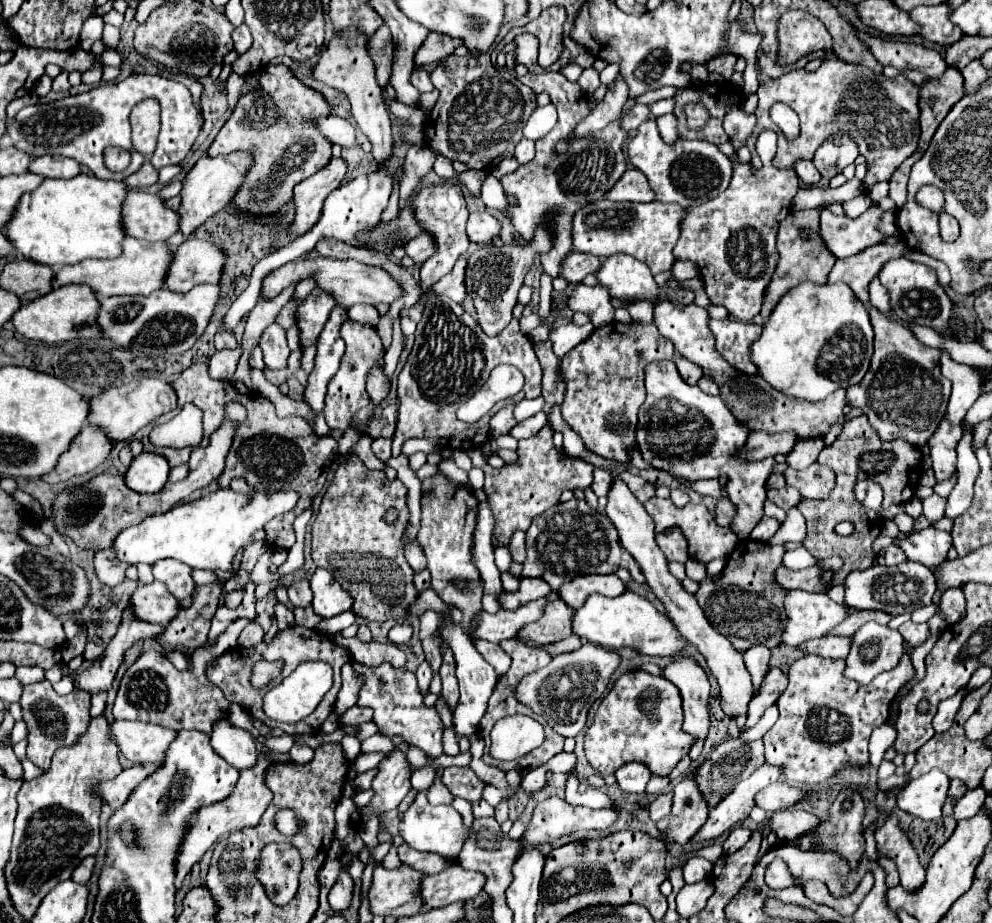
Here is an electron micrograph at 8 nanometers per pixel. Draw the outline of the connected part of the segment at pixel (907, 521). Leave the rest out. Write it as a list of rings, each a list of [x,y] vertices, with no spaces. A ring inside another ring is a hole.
[[[905,512],[897,514],[897,516],[893,518],[893,522],[897,524],[897,528],[899,528],[903,534],[907,534],[907,532],[913,530],[913,518],[911,518],[909,514],[905,514]]]

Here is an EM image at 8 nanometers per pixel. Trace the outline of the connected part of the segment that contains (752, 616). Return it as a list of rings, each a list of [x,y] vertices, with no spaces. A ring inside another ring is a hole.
[[[741,540],[739,546],[727,556],[727,564],[719,578],[705,578],[699,582],[699,592],[695,598],[709,624],[731,640],[733,648],[741,654],[757,644],[765,644],[769,648],[777,648],[781,644],[781,634],[787,624],[783,604],[787,590],[775,582],[775,570],[783,564],[785,552],[785,546]]]

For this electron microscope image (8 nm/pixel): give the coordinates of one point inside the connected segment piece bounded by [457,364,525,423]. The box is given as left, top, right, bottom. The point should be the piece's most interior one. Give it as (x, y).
(505, 380)

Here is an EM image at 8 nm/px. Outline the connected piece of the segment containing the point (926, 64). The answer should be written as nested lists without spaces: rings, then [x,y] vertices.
[[[855,30],[855,36],[859,42],[863,42],[869,48],[869,52],[883,66],[893,66],[897,70],[901,68],[921,70],[929,78],[941,76],[947,68],[943,56],[933,48],[925,48],[923,44],[911,44],[911,42],[907,44],[907,42],[873,36],[873,34],[859,32],[859,30]]]

